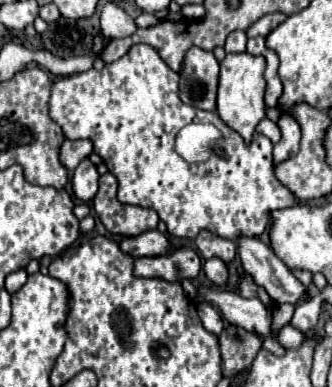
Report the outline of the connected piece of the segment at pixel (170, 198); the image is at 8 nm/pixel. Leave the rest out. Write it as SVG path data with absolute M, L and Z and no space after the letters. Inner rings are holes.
M135 44L129 54L121 60L107 64L101 70L85 70L79 74L59 78L51 88L49 98L49 116L61 124L63 134L69 140L89 138L95 144L95 152L105 160L109 172L119 180L117 198L123 204L135 204L143 208L151 208L159 214L159 218L167 224L171 236L179 238L195 238L201 230L209 230L215 236L237 242L241 236L257 238L261 236L269 222L271 212L281 208L295 206L295 198L273 174L273 144L269 138L255 134L251 144L243 142L243 138L223 124L217 112L205 112L193 108L179 98L179 74L173 72L153 48L147 44ZM213 120L213 124L221 124L225 128L223 142L217 146L209 162L203 164L187 164L175 152L175 136L189 122L205 122Z

